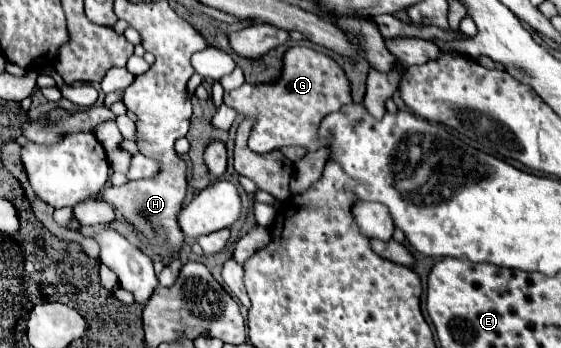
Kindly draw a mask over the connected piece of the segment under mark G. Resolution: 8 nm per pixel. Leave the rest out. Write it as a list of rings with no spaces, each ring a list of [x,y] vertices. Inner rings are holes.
[[[291,47],[283,55],[283,67],[273,83],[245,83],[235,91],[225,91],[223,103],[253,121],[249,135],[249,147],[255,153],[269,153],[281,149],[283,145],[303,145],[315,151],[329,145],[331,139],[321,139],[319,127],[323,117],[333,111],[341,111],[351,99],[351,81],[347,79],[343,67],[325,53],[309,47]]]

